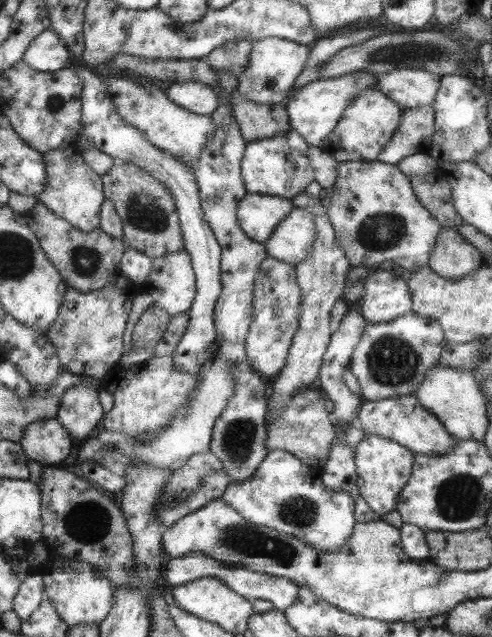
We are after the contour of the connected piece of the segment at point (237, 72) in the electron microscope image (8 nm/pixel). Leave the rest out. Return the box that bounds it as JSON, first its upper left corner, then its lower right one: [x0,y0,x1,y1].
[205,38,253,77]

